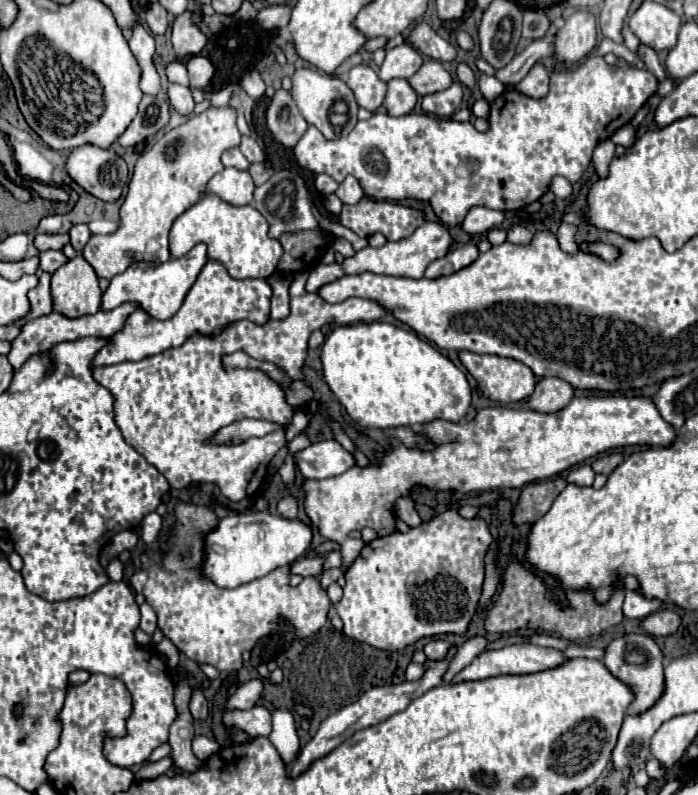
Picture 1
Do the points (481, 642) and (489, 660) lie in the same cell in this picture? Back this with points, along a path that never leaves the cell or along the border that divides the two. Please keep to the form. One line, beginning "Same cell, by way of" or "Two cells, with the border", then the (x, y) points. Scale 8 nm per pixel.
Two cells, with the border (451, 684), (456, 673), (459, 673), (480, 653), (487, 650)

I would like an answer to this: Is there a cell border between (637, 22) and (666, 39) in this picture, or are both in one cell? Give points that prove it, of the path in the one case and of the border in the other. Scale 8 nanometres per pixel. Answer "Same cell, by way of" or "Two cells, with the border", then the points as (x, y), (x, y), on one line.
Same cell, by way of (651, 19)

